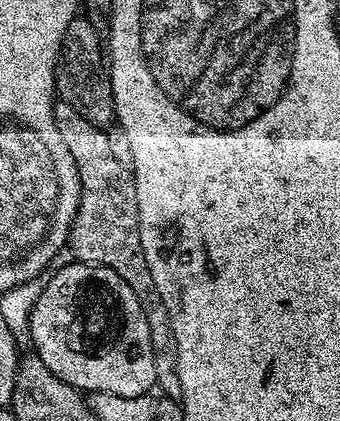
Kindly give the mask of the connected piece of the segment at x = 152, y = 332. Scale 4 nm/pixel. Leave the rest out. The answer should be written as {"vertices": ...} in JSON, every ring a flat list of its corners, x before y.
{"vertices":[[55,102,54,120,64,145,68,145,68,153,72,153,72,161,76,161,76,173,80,177,82,190,78,212,70,227,68,247,77,262,107,267,128,281,128,289,136,293,144,309,144,321,148,321,148,337,152,337,152,353,156,361,157,390,162,390,161,394,167,399,181,400,180,373,176,369,176,337,172,333,168,309,164,309,164,301,160,301,160,293,156,293,152,273,148,273,148,261,144,261,144,249,140,245,136,185,131,168,120,165,120,161,112,157,106,131,92,125,92,121,84,121,84,117,80,117,72,105]]}

